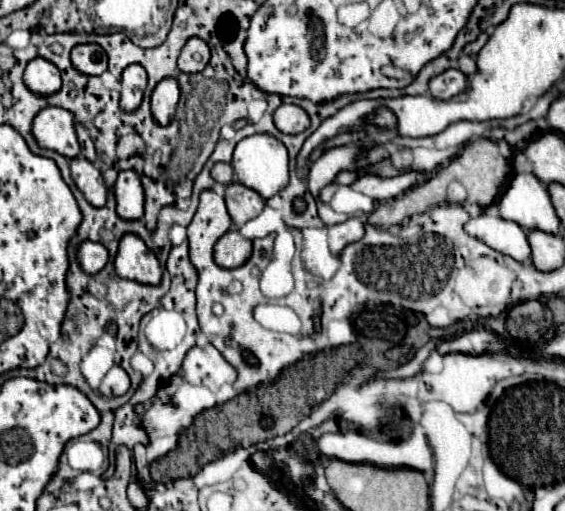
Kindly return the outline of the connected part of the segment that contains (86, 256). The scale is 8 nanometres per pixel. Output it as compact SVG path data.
M94 244L94 246L80 246L78 250L78 260L84 272L94 274L98 272L104 264L106 264L106 252L108 248L102 244Z

